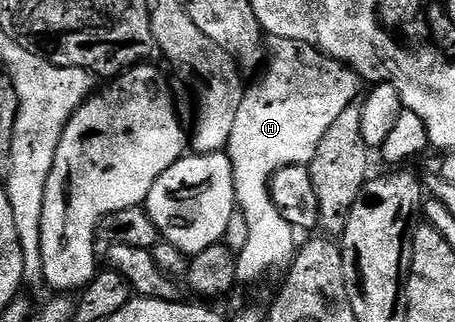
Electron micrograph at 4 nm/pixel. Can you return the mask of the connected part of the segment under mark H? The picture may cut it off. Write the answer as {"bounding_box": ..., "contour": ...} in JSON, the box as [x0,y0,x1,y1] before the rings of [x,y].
{"bounding_box":[225,37,359,282],"contour":[[[284,37],[274,38],[269,45],[269,60],[266,62],[267,74],[244,92],[237,119],[233,123],[233,135],[225,150],[231,158],[233,179],[235,180],[235,199],[241,210],[241,221],[247,224],[247,246],[237,253],[239,275],[245,282],[259,281],[274,269],[286,270],[295,259],[297,252],[297,230],[283,218],[281,211],[271,198],[271,179],[277,171],[290,165],[310,166],[318,153],[318,147],[335,123],[337,117],[356,102],[359,78],[349,67],[330,59],[321,51],[309,45],[300,45]]]}

